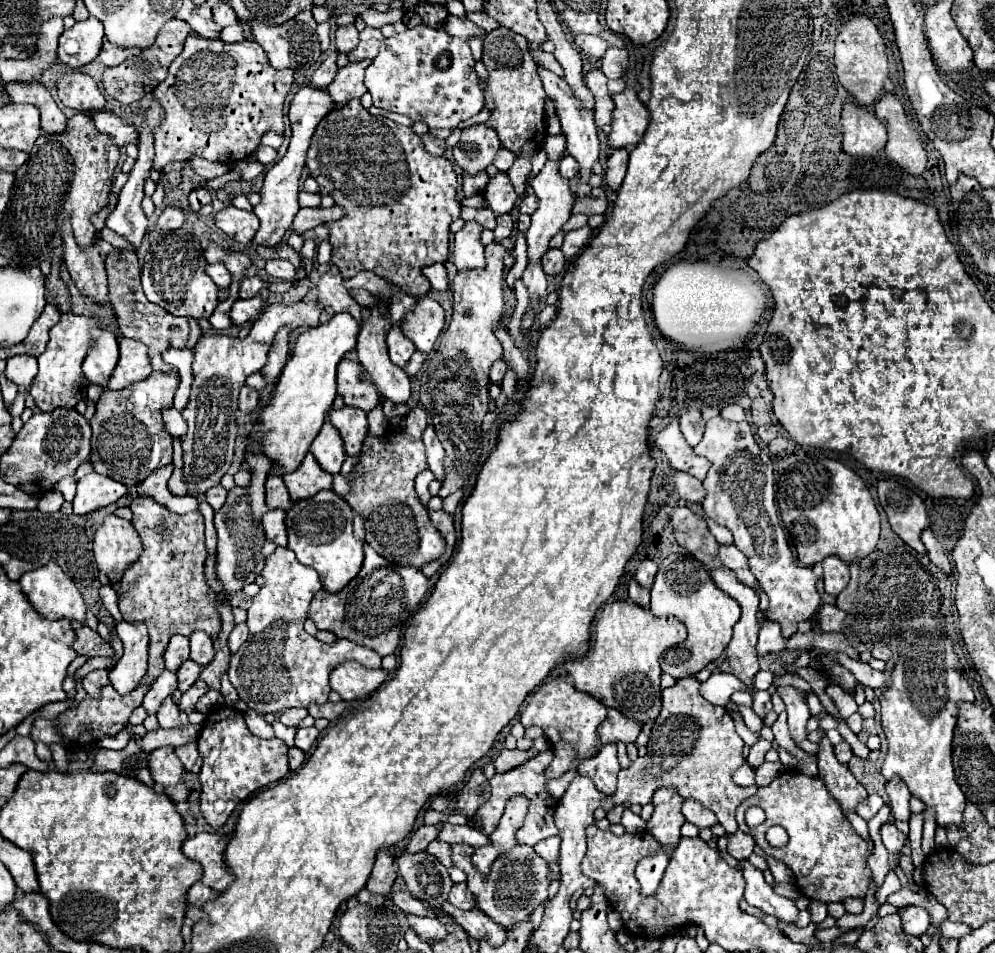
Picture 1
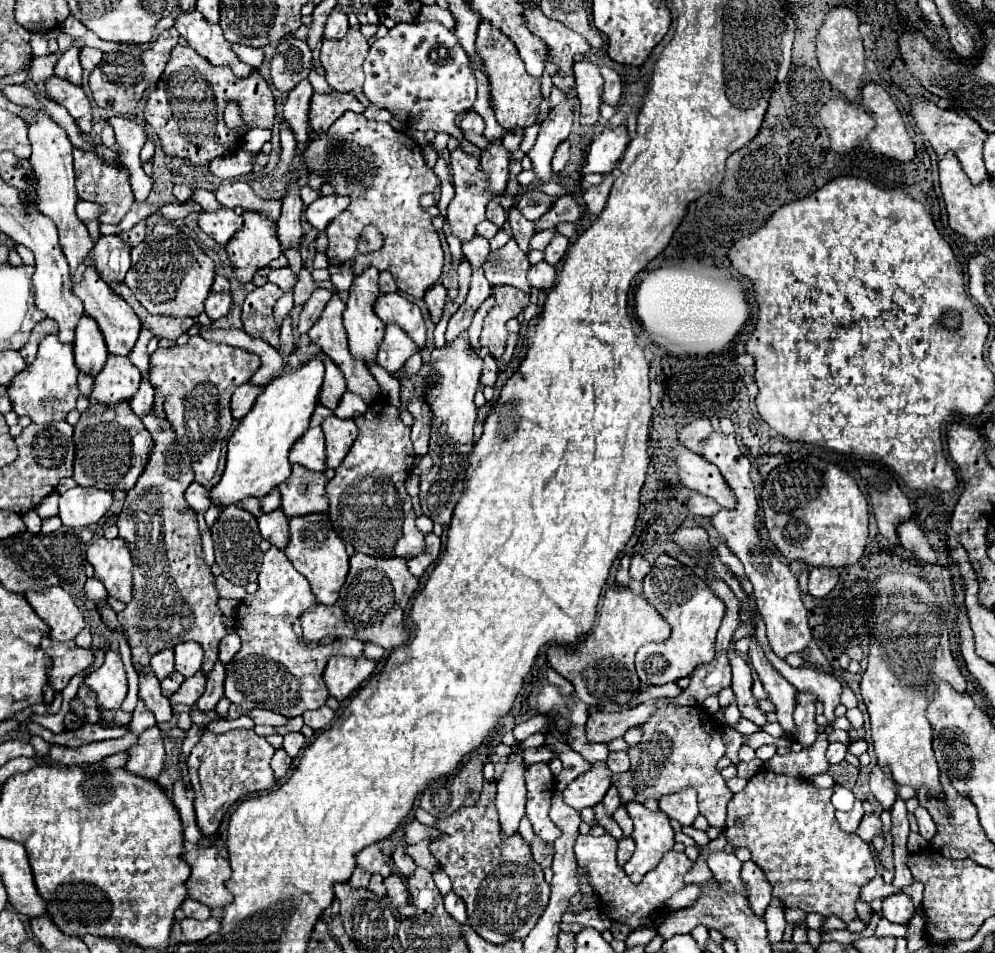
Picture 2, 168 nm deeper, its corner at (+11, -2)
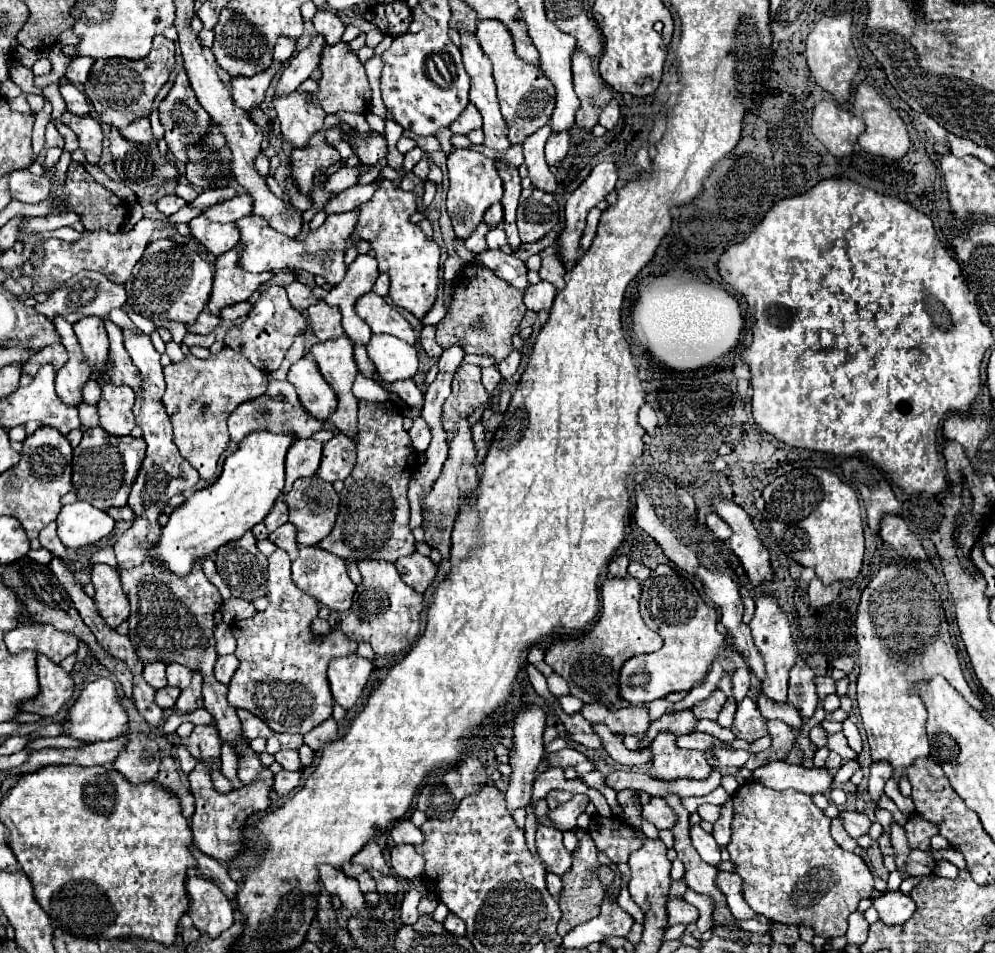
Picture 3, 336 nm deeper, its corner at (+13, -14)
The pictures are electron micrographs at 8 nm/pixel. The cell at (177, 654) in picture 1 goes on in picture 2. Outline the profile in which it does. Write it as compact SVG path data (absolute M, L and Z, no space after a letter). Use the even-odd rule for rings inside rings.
M165 649L157 655L153 655L151 657L151 669L153 669L153 673L157 675L159 681L165 679L167 675L171 675L175 671L175 667L173 667L173 649Z

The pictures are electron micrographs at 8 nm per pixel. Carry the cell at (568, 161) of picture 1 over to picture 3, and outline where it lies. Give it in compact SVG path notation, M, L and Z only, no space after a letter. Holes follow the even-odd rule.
M569 133L563 135L549 135L549 141L545 145L545 157L547 157L547 165L551 169L555 169L567 155L569 149Z

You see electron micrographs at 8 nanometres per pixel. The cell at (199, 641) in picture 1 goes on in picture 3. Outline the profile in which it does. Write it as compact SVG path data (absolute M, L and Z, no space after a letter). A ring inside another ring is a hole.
M179 663L167 665L167 681L169 681L169 685L185 689L191 683L191 675L193 675L193 671L189 667L185 667L185 665L179 665Z

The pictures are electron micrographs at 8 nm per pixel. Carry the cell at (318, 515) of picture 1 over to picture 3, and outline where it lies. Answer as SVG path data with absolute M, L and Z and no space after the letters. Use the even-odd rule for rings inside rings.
M299 545L299 557L293 561L291 569L293 569L293 581L295 581L295 585L301 591L305 591L307 595L315 597L329 611L347 611L351 607L353 593L355 593L355 583L349 579L349 575L347 575L347 563L341 557L331 555L329 551L323 551L317 545L315 547Z

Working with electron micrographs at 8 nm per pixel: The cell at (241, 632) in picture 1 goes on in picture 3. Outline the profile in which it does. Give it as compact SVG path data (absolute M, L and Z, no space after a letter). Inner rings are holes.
M223 655L223 657L219 657L217 663L215 663L215 679L219 679L221 683L227 685L231 681L231 677L233 677L233 673L235 673L237 667L239 667L239 663L237 663L235 655Z

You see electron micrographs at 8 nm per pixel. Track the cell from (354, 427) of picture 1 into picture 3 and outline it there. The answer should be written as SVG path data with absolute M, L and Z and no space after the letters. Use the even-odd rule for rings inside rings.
M337 433L333 439L323 443L323 459L317 477L329 483L337 479L347 479L355 465L355 451L355 441L343 433Z

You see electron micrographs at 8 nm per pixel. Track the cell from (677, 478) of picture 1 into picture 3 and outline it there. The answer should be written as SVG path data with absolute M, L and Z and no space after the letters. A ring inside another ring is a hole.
M709 513L705 519L705 525L719 537L719 539L729 539L731 537L731 529L725 525L725 521L717 515L717 513Z

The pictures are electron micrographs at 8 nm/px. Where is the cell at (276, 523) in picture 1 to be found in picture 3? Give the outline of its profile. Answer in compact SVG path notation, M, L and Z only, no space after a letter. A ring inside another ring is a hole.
M285 523L281 527L277 527L273 533L269 533L269 541L275 543L279 549L285 549L287 555L291 557L291 561L297 559L297 541L295 541L295 529L291 527L291 523Z

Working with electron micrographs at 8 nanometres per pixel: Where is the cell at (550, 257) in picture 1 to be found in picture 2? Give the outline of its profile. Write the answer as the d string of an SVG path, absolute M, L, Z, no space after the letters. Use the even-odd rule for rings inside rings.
M541 261L541 263L537 263L537 265L533 265L533 267L529 269L527 279L529 279L531 287L535 287L535 289L539 289L539 291L549 289L549 287L553 287L553 283L555 283L555 267L551 267L549 263Z

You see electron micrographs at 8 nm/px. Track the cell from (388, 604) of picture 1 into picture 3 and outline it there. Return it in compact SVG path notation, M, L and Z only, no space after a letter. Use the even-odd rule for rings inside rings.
M365 559L357 565L363 581L357 585L351 609L329 615L331 629L345 633L357 643L371 643L375 655L379 657L403 653L407 647L411 649L419 637L419 613L423 609L423 595L399 579L401 575L397 573L395 563Z

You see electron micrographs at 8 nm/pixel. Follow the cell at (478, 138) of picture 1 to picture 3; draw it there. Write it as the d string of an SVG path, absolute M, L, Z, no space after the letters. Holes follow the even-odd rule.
M471 103L467 105L467 111L463 111L463 115L459 119L455 119L455 123L451 123L451 131L453 133L461 133L461 135L467 135L475 129L481 129L483 127L483 119L479 115L479 111L475 107L471 107Z

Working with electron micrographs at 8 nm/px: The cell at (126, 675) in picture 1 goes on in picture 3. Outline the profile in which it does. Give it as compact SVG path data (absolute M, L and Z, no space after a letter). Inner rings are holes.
M97 679L97 681L87 683L83 687L79 699L69 709L65 721L67 721L63 725L65 735L81 739L85 743L101 741L101 739L109 741L109 739L115 739L115 737L123 735L123 731L127 731L127 711L123 709L117 687L115 687L115 683L111 679Z

